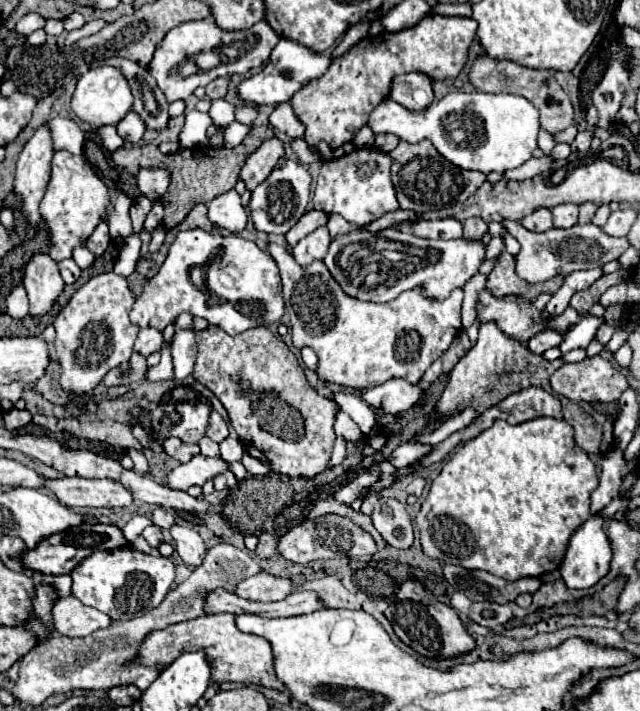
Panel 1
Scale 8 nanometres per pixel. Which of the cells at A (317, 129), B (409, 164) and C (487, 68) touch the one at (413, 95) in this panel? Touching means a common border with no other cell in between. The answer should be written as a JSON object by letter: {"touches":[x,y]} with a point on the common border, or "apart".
{"A":{"touches":[408,72]},"B":"apart","C":"apart"}

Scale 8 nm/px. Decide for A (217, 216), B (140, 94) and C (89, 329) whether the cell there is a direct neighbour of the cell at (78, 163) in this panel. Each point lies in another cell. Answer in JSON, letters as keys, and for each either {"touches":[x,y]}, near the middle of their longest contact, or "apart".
{"A":"apart","B":"apart","C":"apart"}

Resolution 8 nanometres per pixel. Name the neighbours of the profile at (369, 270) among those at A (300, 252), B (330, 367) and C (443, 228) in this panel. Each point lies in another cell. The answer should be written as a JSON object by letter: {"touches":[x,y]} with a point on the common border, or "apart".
{"A":{"touches":[327,248]},"B":{"touches":[386,300]},"C":{"touches":[430,238]}}

